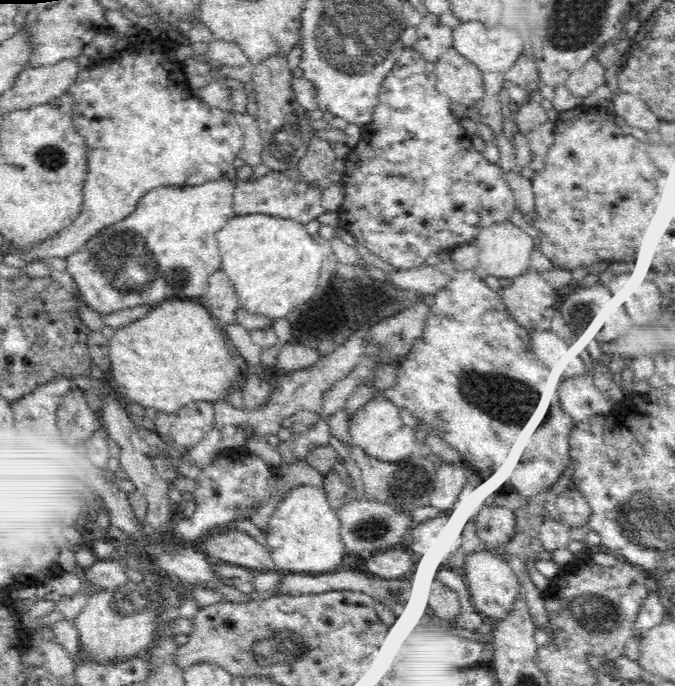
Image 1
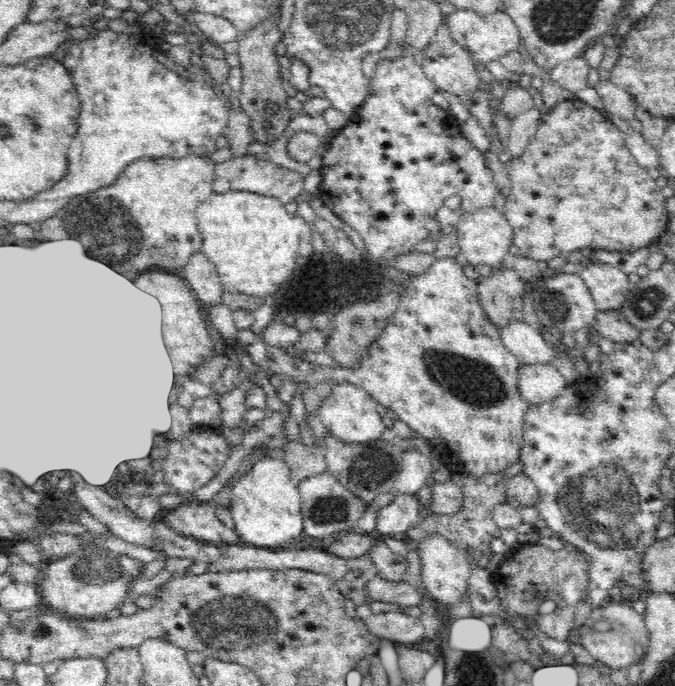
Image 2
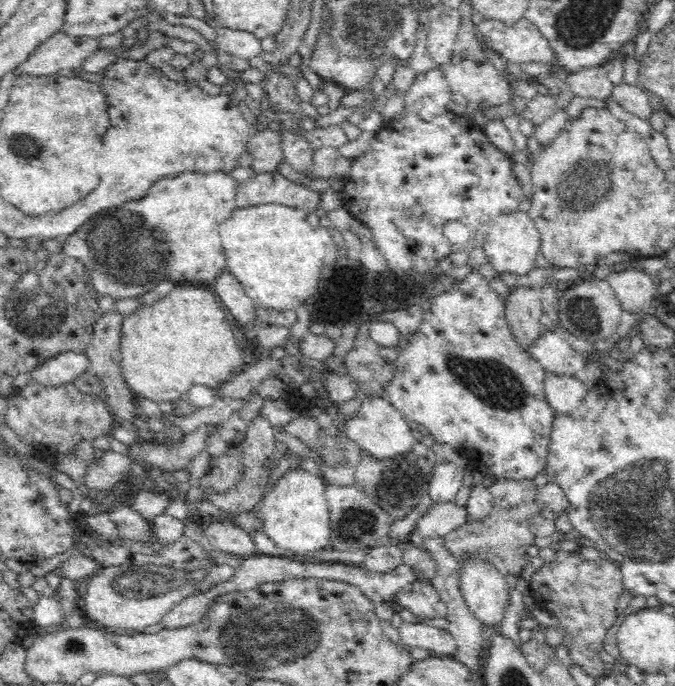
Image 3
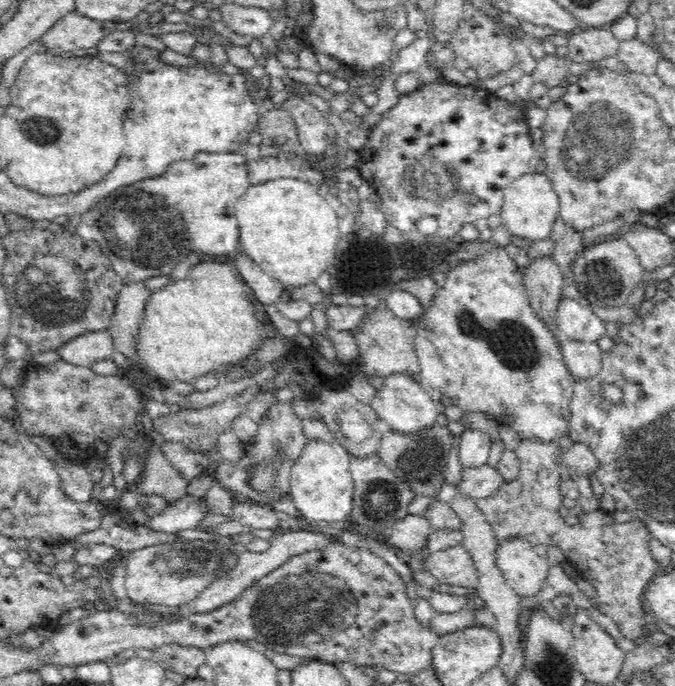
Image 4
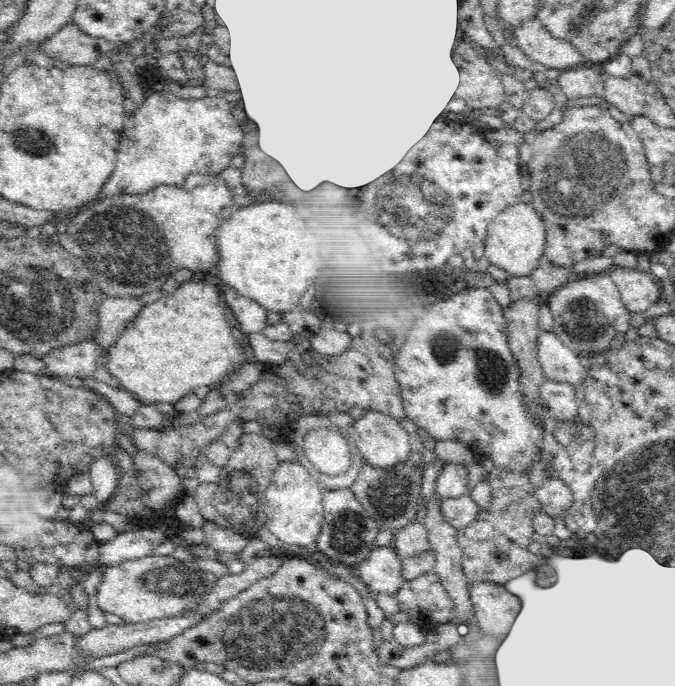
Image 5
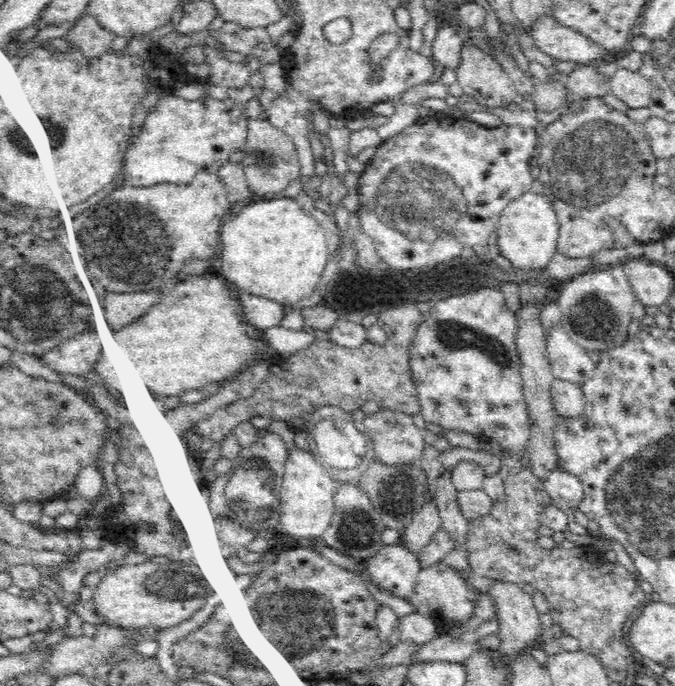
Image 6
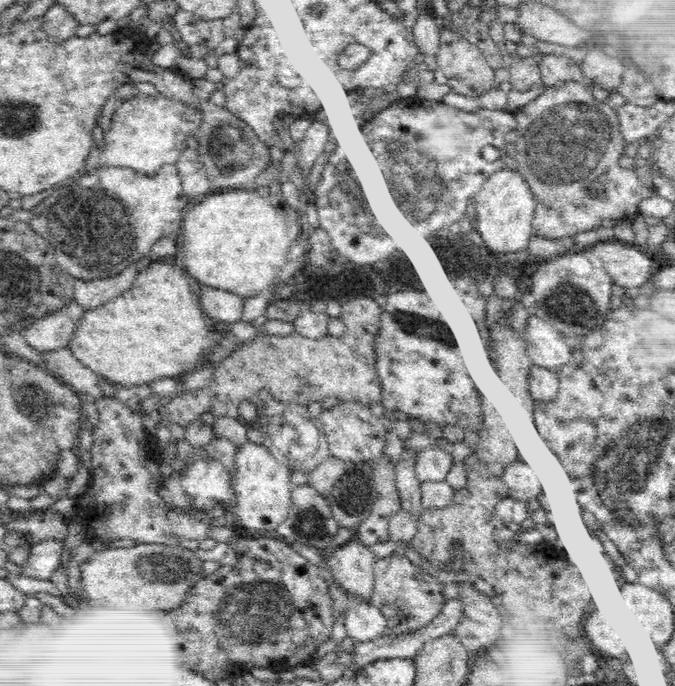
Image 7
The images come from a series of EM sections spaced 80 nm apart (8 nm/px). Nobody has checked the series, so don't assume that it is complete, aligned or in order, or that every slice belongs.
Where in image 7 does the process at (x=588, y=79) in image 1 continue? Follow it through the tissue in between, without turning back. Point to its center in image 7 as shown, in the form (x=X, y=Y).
(x=557, y=70)

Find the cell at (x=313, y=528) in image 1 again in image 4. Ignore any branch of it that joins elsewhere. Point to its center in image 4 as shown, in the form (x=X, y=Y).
(x=322, y=485)

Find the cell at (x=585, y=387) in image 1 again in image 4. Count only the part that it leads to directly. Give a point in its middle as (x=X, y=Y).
(x=583, y=360)

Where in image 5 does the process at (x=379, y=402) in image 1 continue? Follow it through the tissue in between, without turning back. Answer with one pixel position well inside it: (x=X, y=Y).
(x=381, y=439)

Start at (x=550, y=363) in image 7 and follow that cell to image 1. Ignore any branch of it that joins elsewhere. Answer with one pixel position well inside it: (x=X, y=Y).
(x=550, y=348)

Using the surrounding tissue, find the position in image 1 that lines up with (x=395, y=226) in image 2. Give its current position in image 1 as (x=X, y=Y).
(x=414, y=241)

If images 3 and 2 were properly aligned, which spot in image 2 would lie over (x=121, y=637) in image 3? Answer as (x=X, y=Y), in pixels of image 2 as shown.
(x=86, y=620)

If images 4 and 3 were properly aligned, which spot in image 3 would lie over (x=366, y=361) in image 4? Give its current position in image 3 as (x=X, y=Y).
(x=344, y=389)

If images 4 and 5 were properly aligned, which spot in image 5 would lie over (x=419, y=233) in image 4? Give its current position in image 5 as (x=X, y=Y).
(x=402, y=264)

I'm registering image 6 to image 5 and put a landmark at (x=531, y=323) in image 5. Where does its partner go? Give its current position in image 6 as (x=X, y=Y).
(x=542, y=317)

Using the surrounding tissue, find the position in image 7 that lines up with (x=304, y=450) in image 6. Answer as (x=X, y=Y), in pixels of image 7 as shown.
(x=257, y=446)

